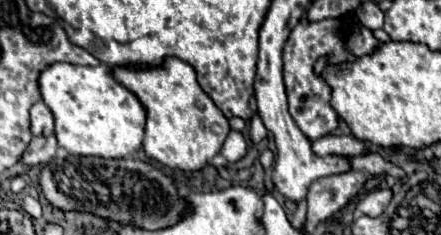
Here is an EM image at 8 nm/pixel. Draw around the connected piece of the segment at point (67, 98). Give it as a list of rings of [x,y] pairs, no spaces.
[[[51,64],[47,66],[41,76],[39,76],[39,86],[41,86],[41,96],[45,100],[45,104],[51,108],[53,116],[55,116],[55,136],[59,140],[59,146],[63,146],[67,152],[75,154],[75,156],[101,156],[101,158],[127,158],[127,156],[133,156],[141,146],[143,146],[143,136],[145,136],[145,120],[147,120],[147,110],[145,106],[139,102],[139,98],[127,90],[123,84],[119,84],[115,78],[113,78],[113,70],[111,66],[107,64],[99,64],[95,68],[91,66],[75,66],[75,64]]]

